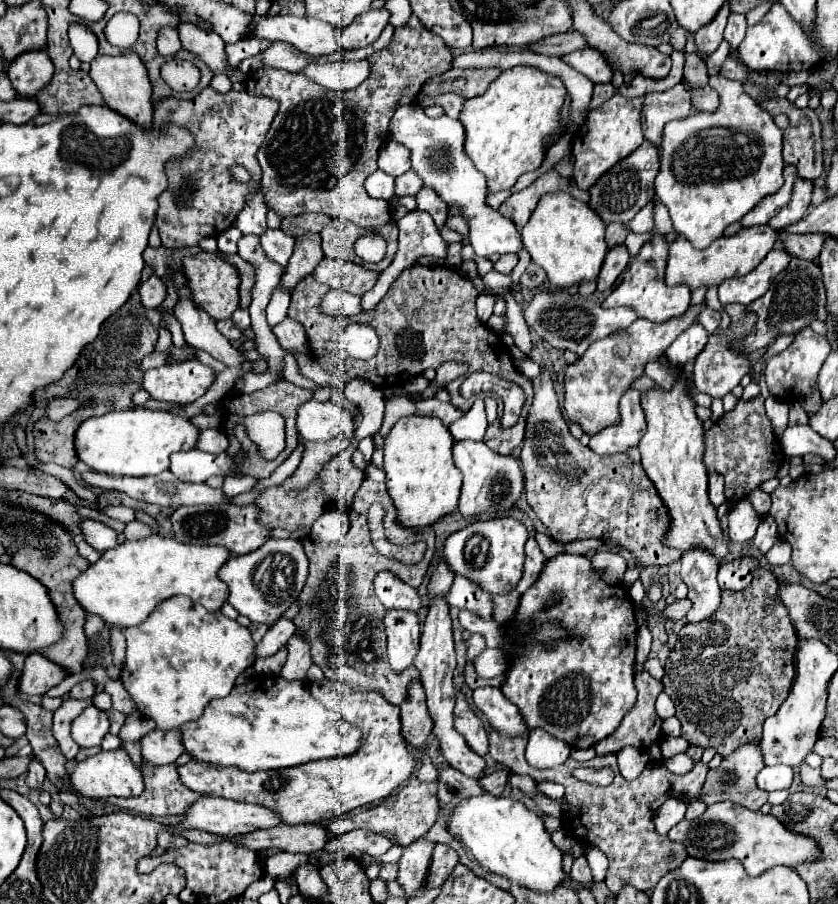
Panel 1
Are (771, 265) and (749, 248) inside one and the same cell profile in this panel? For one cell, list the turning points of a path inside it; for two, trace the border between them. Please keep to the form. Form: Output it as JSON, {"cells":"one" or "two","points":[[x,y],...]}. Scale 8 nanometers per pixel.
{"cells":"two","points":[[717,285],[720,285],[728,278],[735,278],[736,276],[746,275],[748,272],[751,272],[771,249],[778,246]]}

